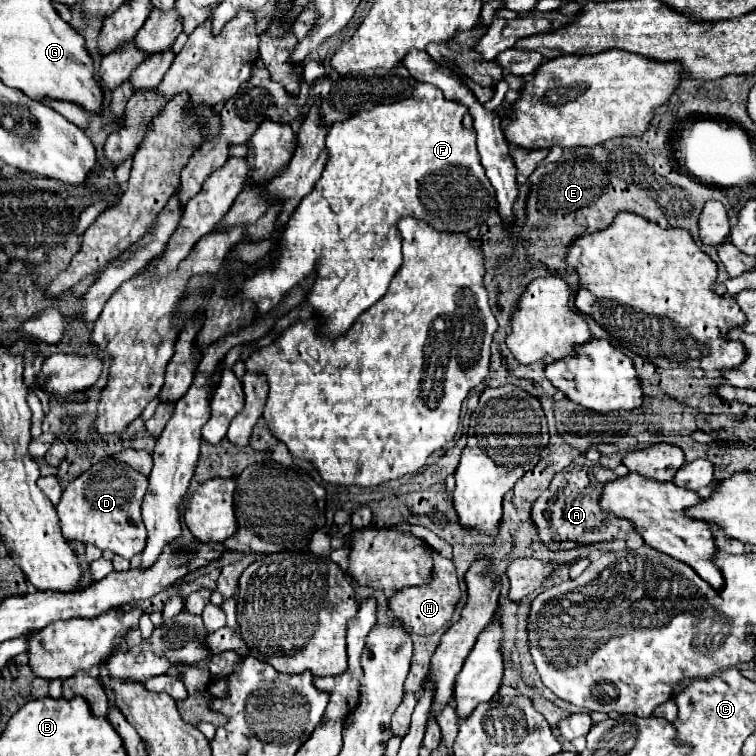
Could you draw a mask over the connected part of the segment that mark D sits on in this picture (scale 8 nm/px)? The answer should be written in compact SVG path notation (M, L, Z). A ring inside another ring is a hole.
M104 458L90 470L80 474L64 490L56 512L60 518L60 530L66 540L80 540L94 544L100 550L112 550L122 558L140 554L146 546L146 528L140 516L140 504L148 490L148 478L128 464L114 458Z

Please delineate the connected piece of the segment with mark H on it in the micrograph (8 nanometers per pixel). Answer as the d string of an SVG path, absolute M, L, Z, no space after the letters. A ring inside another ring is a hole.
M428 545L433 556L433 577L430 584L426 586L416 586L416 588L402 588L398 590L390 600L388 600L388 614L392 614L398 622L402 620L402 624L420 636L430 636L436 630L440 630L444 624L448 624L452 620L454 608L462 596L460 586L458 586L458 578L456 578L456 568L450 560L442 558L438 552Z

